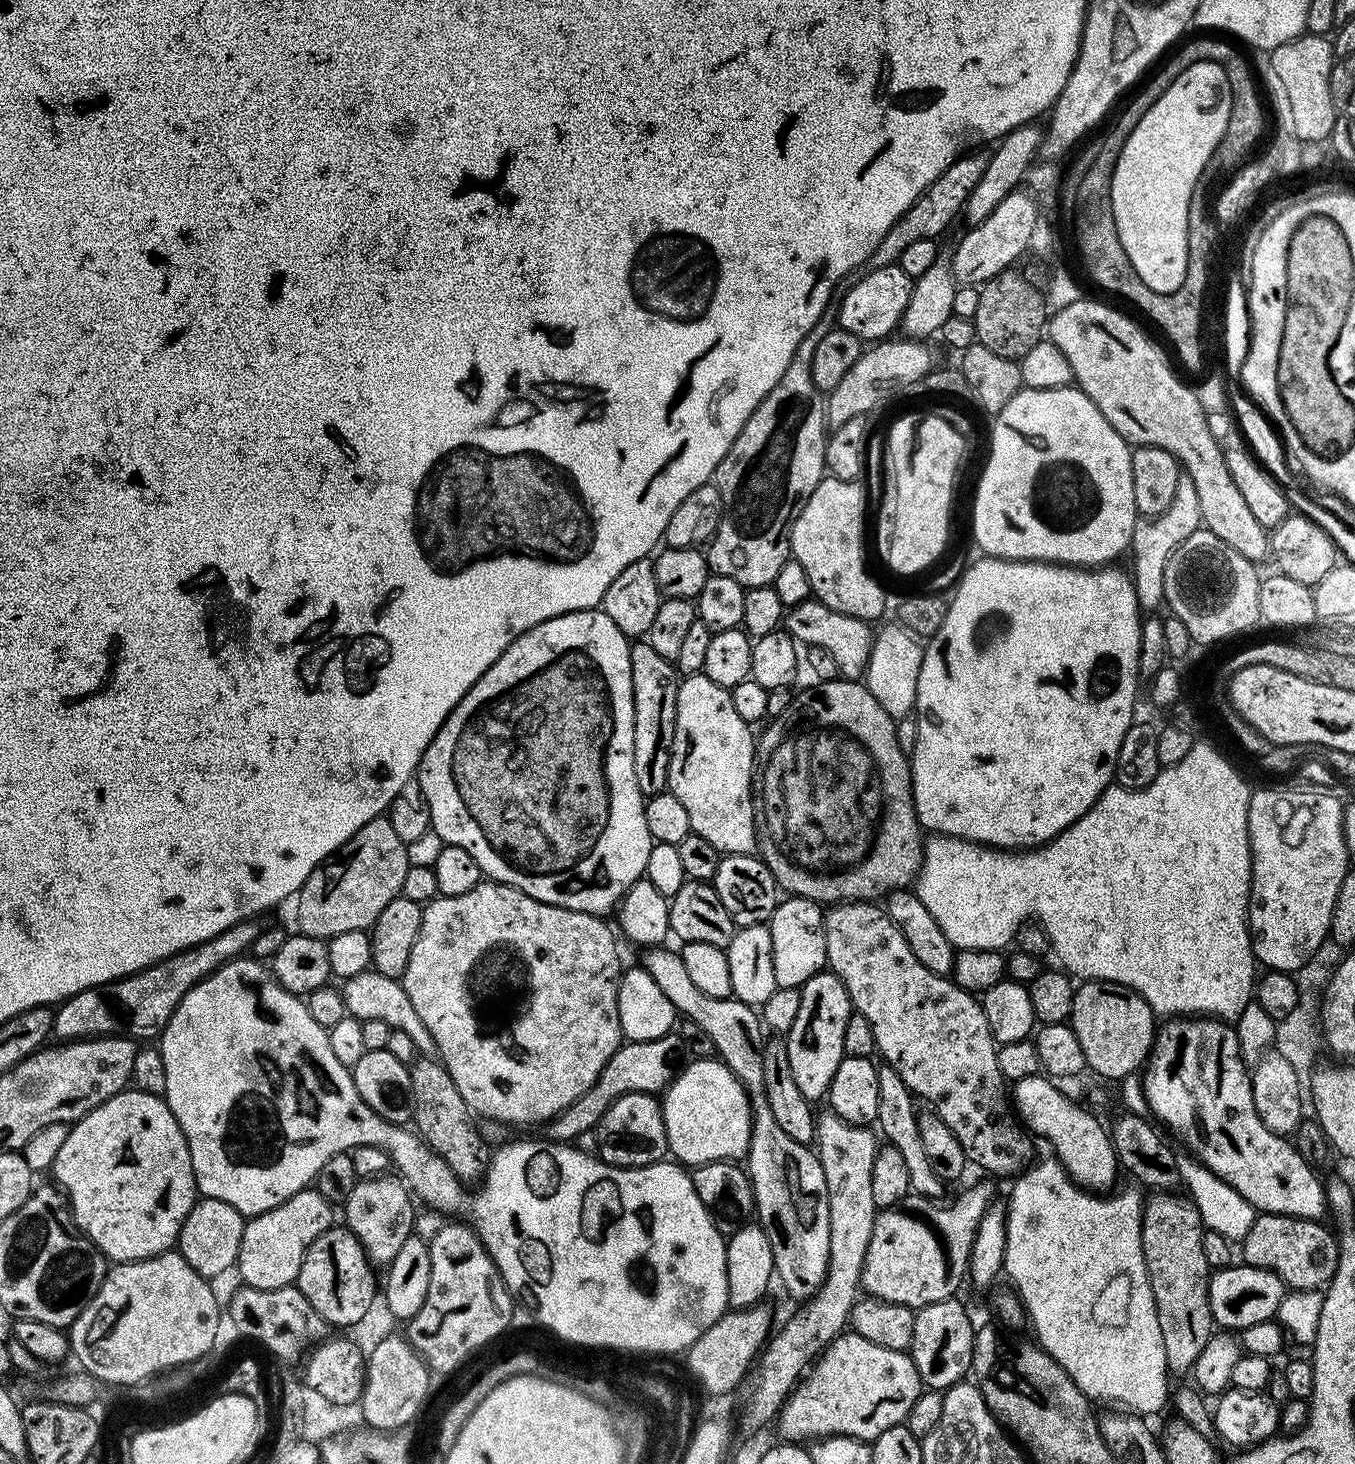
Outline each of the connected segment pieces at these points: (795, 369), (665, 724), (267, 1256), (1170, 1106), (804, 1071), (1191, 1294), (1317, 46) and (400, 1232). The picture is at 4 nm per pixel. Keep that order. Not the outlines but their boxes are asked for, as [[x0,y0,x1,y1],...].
[[706,303,837,590],[630,642,680,798],[236,1190,333,1290],[1142,1016,1328,1221],[786,970,854,1102],[1141,1192,1214,1375],[1271,34,1338,141],[342,1176,418,1266]]

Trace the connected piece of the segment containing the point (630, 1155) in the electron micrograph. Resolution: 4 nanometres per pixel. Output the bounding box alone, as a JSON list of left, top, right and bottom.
[595,1092,669,1168]

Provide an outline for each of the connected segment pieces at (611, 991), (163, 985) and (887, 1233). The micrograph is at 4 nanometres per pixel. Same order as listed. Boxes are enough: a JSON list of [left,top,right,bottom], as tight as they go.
[[402,882,622,1125],[53,923,262,1042],[860,1184,994,1310]]

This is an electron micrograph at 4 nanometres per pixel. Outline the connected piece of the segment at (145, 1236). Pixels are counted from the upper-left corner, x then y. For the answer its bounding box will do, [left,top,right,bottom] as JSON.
[50,1090,198,1264]

